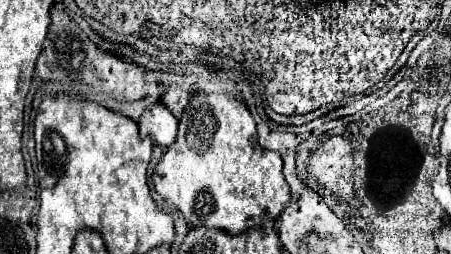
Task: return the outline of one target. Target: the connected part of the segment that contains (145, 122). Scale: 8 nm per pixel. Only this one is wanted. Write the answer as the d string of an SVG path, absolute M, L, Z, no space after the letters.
M163 102L151 104L139 118L139 132L141 136L153 136L153 140L167 148L175 142L177 134L177 118L171 114L171 110Z

